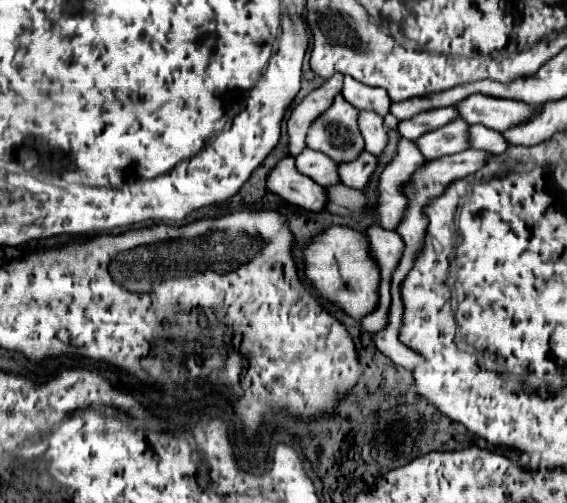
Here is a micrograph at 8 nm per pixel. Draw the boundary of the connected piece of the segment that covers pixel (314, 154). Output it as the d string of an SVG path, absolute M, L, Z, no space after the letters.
M304 148L296 156L298 172L302 172L308 178L312 178L316 184L320 184L324 188L340 182L336 166L338 164L334 160L330 160L326 154L322 154L318 150L312 150L312 148Z

